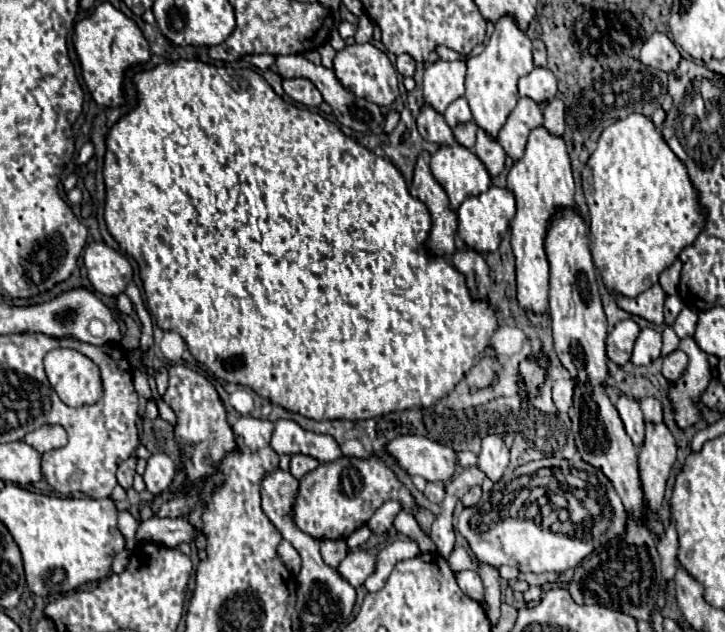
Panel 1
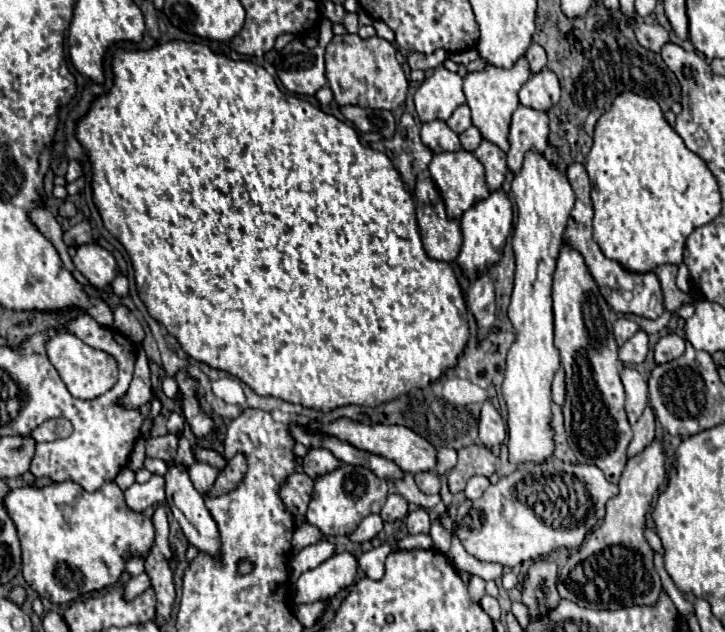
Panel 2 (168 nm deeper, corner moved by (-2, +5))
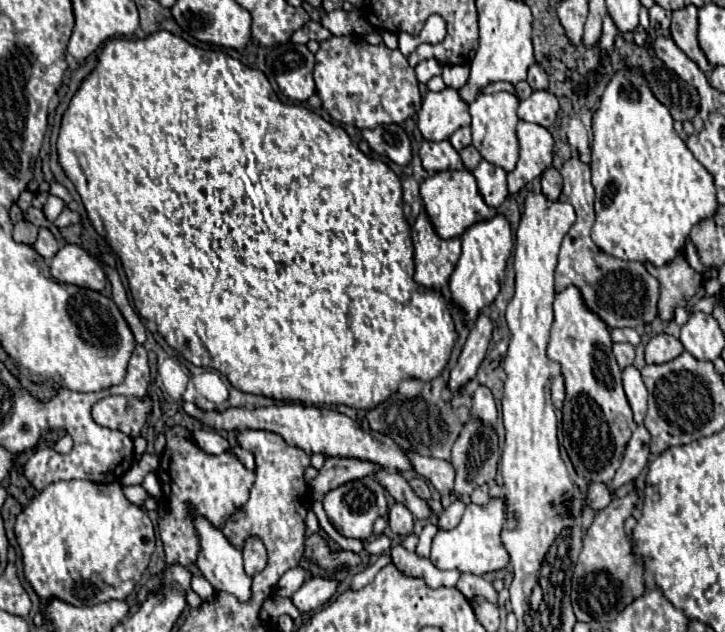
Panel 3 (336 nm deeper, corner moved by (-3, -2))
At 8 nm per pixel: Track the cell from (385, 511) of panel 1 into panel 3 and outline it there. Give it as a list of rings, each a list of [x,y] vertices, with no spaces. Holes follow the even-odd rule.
[[[396,503],[390,513],[388,513],[388,523],[390,523],[390,529],[402,537],[410,535],[412,529],[414,529],[414,515],[400,503]]]

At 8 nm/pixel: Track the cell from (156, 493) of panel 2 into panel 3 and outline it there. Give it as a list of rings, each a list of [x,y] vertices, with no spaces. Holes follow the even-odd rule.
[[[128,485],[128,487],[122,487],[122,491],[124,491],[126,499],[132,501],[134,505],[142,505],[144,499],[148,497],[148,493],[140,485]]]

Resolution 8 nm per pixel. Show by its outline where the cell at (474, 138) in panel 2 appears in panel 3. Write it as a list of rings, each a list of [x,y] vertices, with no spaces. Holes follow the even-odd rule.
[[[470,145],[470,147],[466,147],[462,153],[460,153],[460,157],[462,157],[462,163],[464,163],[464,167],[468,169],[468,171],[474,171],[476,167],[478,167],[478,163],[482,161],[482,157],[480,157],[480,153]]]

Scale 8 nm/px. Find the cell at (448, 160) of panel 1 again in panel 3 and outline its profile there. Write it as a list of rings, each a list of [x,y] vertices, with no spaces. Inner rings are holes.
[[[442,171],[430,175],[422,185],[420,185],[420,197],[424,203],[424,211],[434,227],[434,231],[442,239],[452,239],[460,237],[468,227],[474,223],[492,219],[496,215],[496,209],[488,207],[484,199],[478,195],[478,187],[474,183],[474,175],[470,171]]]

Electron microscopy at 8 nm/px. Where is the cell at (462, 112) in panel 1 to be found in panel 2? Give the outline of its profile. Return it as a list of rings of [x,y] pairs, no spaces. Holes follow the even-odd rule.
[[[467,104],[459,106],[459,108],[451,114],[451,118],[447,120],[447,126],[449,126],[453,132],[457,132],[457,134],[465,132],[465,130],[471,126],[471,110],[469,110],[469,106],[467,106]]]

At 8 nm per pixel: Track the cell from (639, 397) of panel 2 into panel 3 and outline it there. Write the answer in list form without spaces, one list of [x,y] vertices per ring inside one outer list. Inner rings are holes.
[[[626,367],[622,371],[622,381],[624,381],[624,391],[630,401],[630,407],[634,411],[634,421],[640,425],[646,415],[646,401],[648,401],[648,391],[646,385],[640,377],[640,371],[636,367]]]

